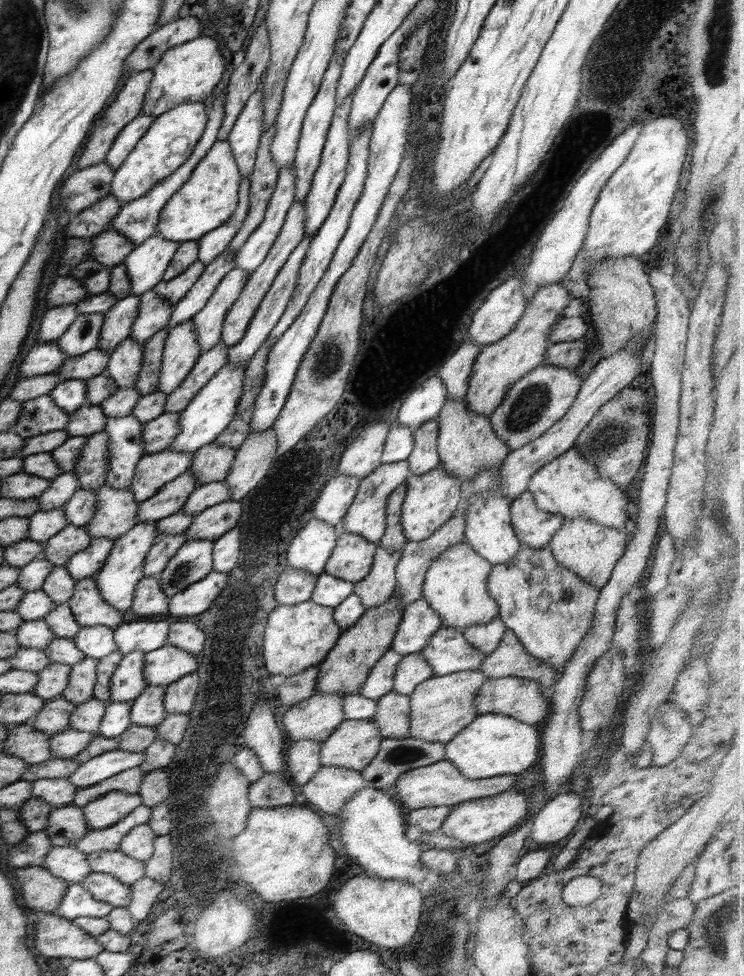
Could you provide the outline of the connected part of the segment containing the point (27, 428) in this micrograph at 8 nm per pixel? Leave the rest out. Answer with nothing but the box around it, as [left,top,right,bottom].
[13,395,71,439]

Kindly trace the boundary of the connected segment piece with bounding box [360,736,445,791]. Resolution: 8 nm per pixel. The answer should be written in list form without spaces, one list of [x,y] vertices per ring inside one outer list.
[[[410,736],[404,738],[385,737],[372,763],[360,772],[376,789],[391,791],[400,776],[416,768],[431,766],[445,760],[445,744],[428,742]]]

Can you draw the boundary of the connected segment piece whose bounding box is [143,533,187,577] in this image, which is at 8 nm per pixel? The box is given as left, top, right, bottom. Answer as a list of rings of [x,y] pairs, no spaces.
[[[186,533],[158,535],[158,540],[148,551],[143,564],[144,577],[157,577],[165,568],[178,549],[187,541]]]

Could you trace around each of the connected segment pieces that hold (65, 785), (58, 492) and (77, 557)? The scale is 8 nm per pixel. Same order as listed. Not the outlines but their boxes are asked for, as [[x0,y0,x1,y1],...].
[[32,778,77,807],[32,471,80,511],[65,536,113,580]]

